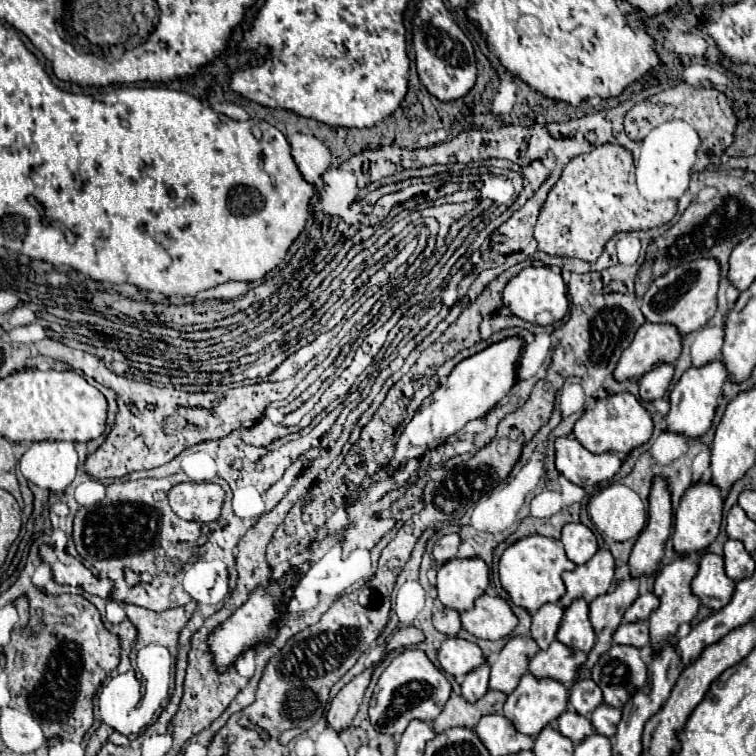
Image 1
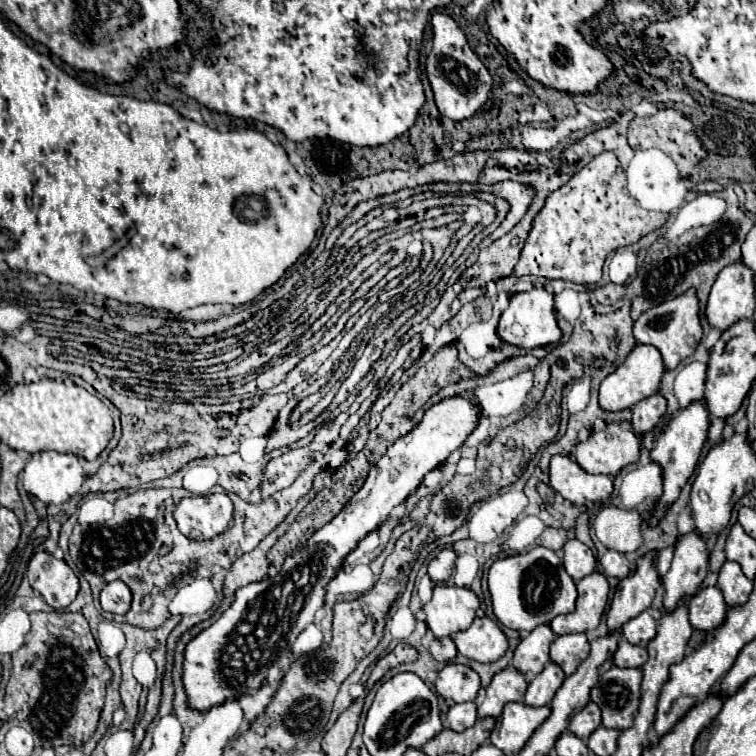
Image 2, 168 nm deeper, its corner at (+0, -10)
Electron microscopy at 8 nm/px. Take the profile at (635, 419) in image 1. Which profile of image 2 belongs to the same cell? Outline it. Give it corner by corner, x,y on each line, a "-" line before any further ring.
611,423
575,447
575,461
591,475
617,475
623,467
639,461
639,449
641,439
631,427

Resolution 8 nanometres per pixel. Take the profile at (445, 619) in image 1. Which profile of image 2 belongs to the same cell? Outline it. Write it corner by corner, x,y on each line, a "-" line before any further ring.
443,637
443,639
433,639
431,641
431,649
429,649
431,657
439,663
451,663
457,655
457,647
453,643
451,637

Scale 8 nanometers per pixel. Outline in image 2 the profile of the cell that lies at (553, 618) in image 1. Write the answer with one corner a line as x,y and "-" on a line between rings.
539,625
537,629
533,629
515,649
513,655
513,667
529,677
537,675
539,671
543,671
543,667
549,663
549,647
553,643
555,635
551,631
549,625

